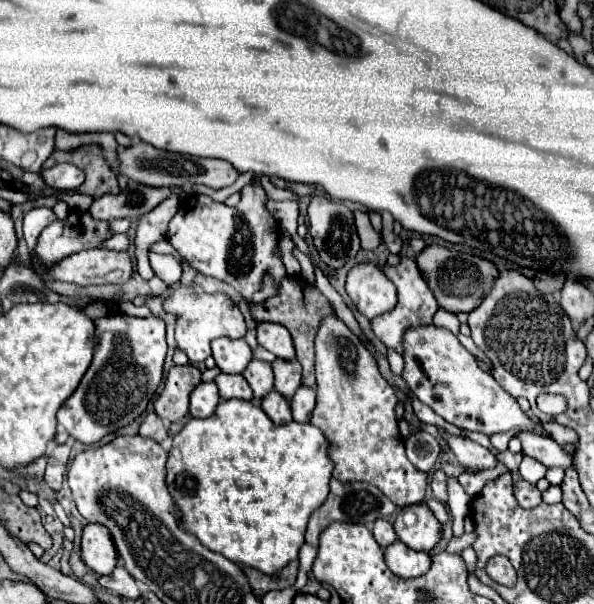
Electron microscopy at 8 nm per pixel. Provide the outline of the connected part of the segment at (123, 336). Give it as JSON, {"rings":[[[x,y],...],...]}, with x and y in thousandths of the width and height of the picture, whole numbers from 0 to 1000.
{"rings":[[[178,523],[162,530],[162,583],[125,652],[101,672],[98,702],[138,735],[168,732],[178,719],[222,702],[259,659],[279,593],[279,543],[263,523]]]}

